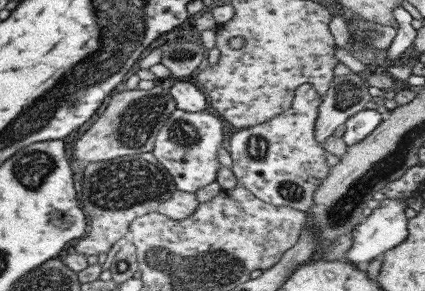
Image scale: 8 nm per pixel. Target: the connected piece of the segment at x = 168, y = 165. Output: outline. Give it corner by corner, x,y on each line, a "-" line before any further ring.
175,108
168,115
159,131
156,132
151,154
171,174
175,189
187,193
195,193
199,187
216,181
217,170
220,167
219,162
217,162
217,149
221,147
222,141
223,133
219,118
203,111
186,112

